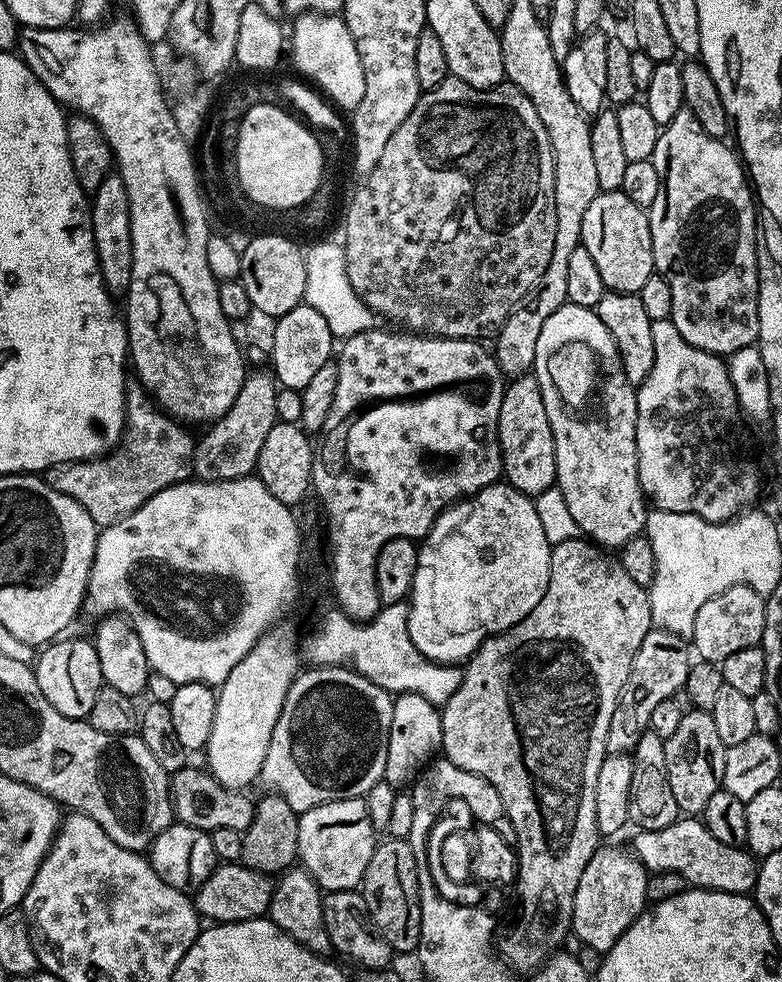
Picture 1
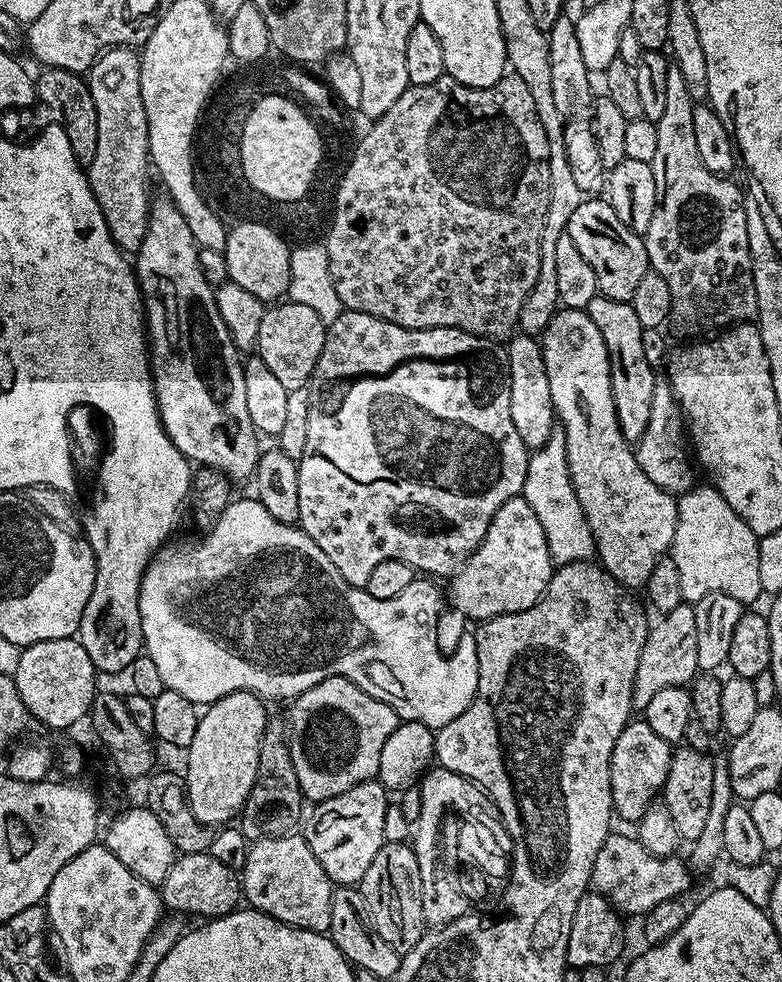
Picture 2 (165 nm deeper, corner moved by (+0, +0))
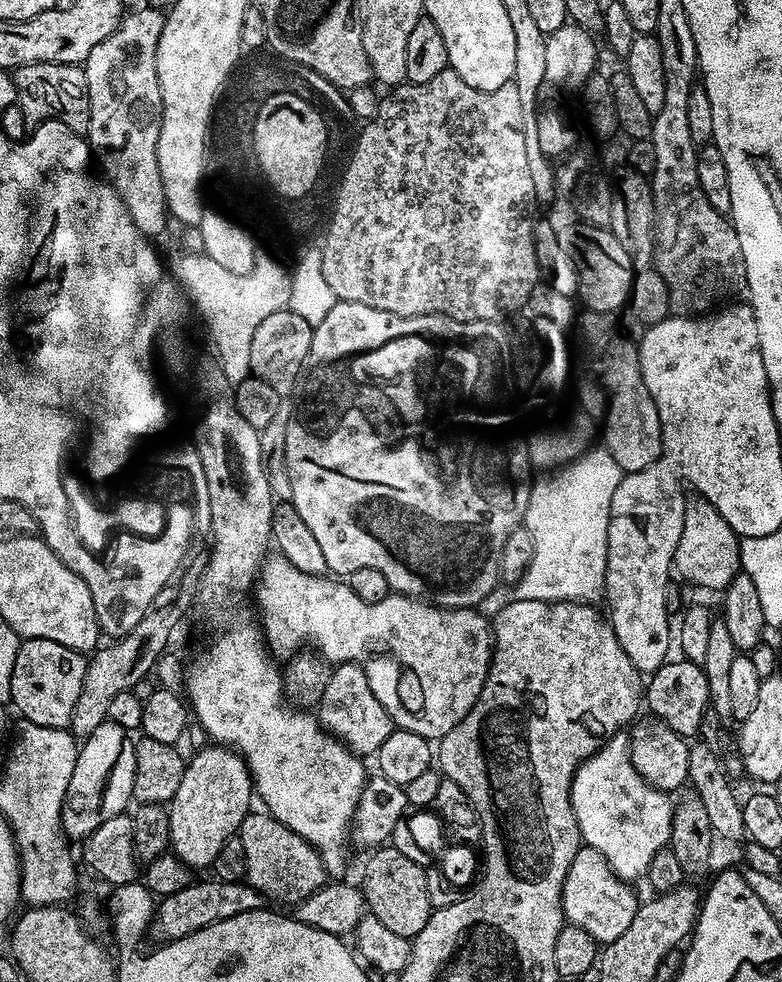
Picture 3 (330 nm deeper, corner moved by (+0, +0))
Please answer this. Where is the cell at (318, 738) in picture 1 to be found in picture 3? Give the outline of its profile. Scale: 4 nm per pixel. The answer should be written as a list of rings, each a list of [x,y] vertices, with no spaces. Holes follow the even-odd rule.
[[[338,664],[333,667],[330,686],[326,686],[326,694],[322,694],[318,705],[318,719],[327,732],[361,758],[375,757],[382,742],[386,742],[386,738],[390,738],[394,731],[390,714],[386,714],[382,702],[374,698],[374,690],[370,690],[370,682],[366,682],[366,674],[362,666],[357,664]]]

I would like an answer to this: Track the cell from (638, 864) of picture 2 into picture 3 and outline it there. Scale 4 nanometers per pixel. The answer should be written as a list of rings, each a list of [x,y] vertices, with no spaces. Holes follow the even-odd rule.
[[[582,846],[566,870],[566,882],[562,886],[562,910],[567,923],[578,926],[594,938],[597,945],[603,946],[614,942],[614,938],[630,927],[634,914],[640,909],[641,901],[636,900],[636,892],[631,883],[612,873],[612,867],[598,854],[598,850]]]

